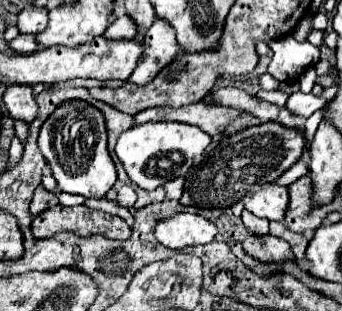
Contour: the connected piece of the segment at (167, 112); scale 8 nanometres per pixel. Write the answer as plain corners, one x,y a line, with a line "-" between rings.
203,100
195,102
195,104
187,104
181,108
147,108
139,114
135,114
135,124
143,124
143,122
185,122
185,124
193,124
199,126
201,130
205,130
209,136
219,136
225,132
227,124
233,122
235,118
241,116
241,110
235,108
223,108
223,106
209,106

